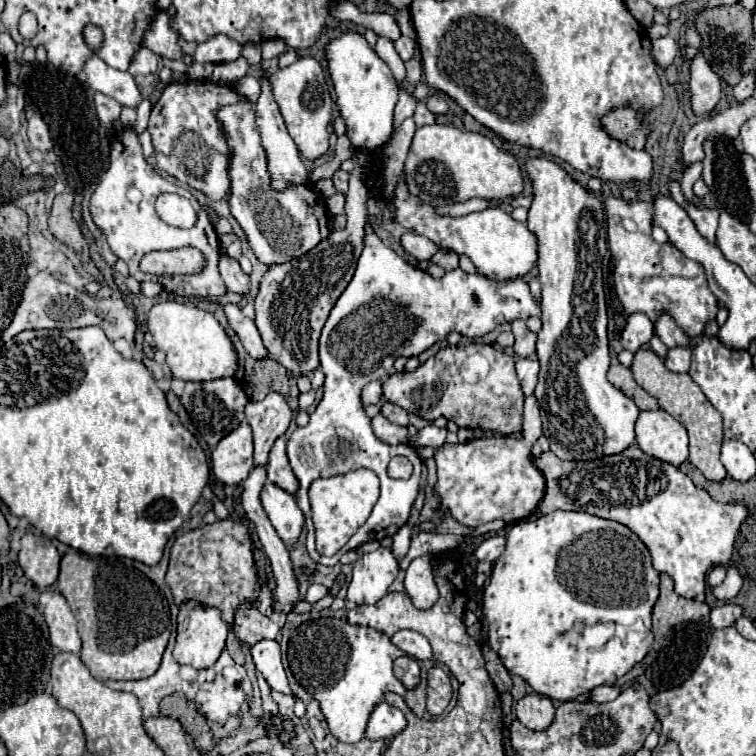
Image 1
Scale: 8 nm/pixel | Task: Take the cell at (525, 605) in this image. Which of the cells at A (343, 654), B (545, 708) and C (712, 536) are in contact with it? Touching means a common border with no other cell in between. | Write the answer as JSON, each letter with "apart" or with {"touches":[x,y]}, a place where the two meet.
{"A":"apart","B":{"touches":[541,694]},"C":{"touches":[613,521]}}

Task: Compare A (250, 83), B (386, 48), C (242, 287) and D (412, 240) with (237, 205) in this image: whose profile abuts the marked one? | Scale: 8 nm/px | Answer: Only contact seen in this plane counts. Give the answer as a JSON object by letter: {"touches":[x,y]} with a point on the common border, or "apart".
{"A":{"touches":[248,97]},"B":"apart","C":"apart","D":"apart"}

